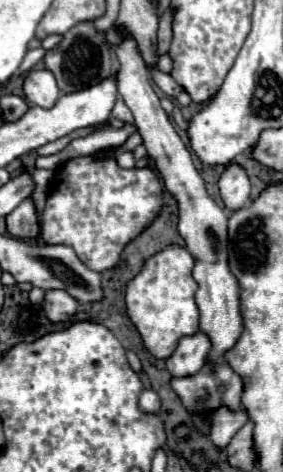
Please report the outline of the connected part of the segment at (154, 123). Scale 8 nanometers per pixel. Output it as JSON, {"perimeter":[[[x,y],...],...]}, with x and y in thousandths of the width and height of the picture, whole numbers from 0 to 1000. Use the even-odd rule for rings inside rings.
{"perimeter":[[[456,72],[435,76],[435,85],[406,97],[406,123],[420,131],[420,144],[406,157],[413,195],[470,237],[470,250],[477,250],[470,267],[498,284],[505,309],[519,314],[519,331],[541,339],[583,403],[618,419],[633,436],[633,496],[654,508],[654,521],[689,551],[682,589],[703,606],[689,623],[689,636],[710,661],[703,699],[717,699],[746,716],[753,737],[746,737],[739,763],[753,763],[767,754],[788,754],[809,737],[823,737],[859,699],[852,661],[845,661],[845,606],[802,559],[802,453],[788,449],[788,441],[760,432],[753,419],[739,419],[724,403],[724,386],[696,364],[661,309],[618,280],[583,233],[562,225],[562,203],[534,182],[512,127],[470,76]]]}

